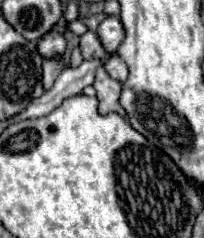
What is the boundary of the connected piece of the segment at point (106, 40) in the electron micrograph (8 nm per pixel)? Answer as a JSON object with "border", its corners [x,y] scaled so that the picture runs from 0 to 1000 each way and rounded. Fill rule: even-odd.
{"border":[[[520,71],[471,139],[490,147],[490,172],[529,223],[569,223],[569,206],[608,172],[608,113],[578,71]]]}

